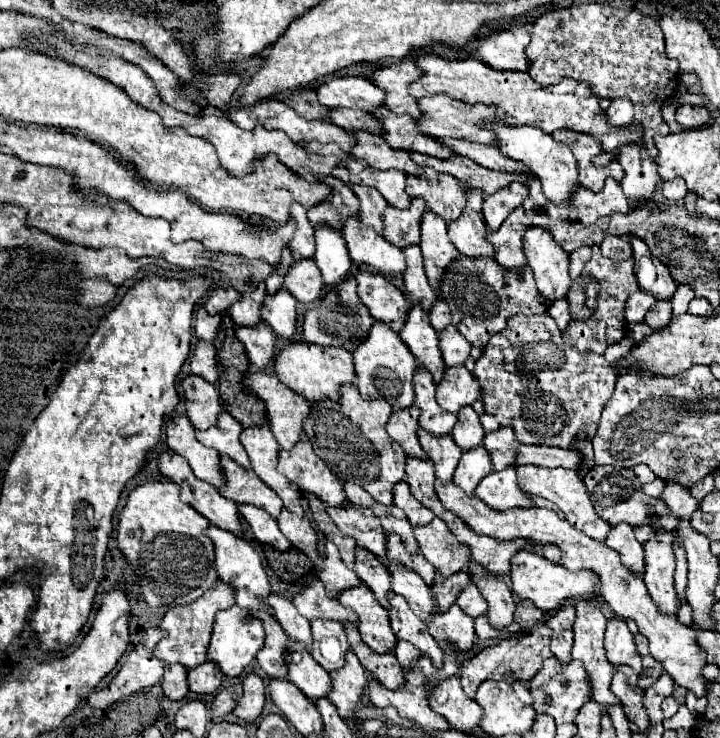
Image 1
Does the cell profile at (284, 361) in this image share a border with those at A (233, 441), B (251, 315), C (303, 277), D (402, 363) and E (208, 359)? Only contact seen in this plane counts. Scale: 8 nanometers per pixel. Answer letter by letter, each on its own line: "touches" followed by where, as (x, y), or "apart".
A: apart
B: apart
C: apart
D: touches (353, 367)
E: apart

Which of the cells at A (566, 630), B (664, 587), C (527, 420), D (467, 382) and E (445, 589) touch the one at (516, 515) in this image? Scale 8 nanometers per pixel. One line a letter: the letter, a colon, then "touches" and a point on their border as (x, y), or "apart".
A: apart
B: touches (653, 600)
C: apart
D: apart
E: apart

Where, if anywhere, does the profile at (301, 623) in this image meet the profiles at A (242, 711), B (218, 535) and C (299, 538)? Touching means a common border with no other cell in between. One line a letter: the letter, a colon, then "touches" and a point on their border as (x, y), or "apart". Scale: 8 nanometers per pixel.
A: apart
B: touches (264, 601)
C: apart

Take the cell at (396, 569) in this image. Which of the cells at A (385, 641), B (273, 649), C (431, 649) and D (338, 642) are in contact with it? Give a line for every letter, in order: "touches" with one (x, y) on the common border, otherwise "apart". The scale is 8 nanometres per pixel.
A: apart
B: apart
C: touches (409, 606)
D: apart

